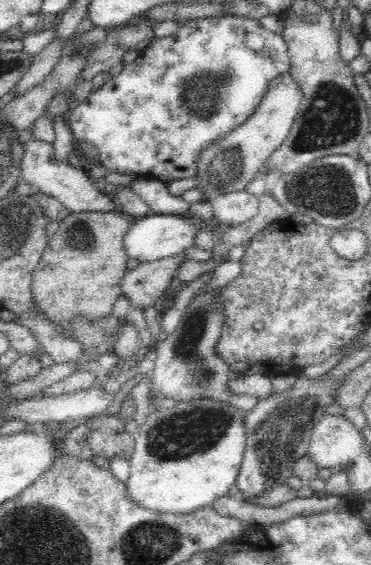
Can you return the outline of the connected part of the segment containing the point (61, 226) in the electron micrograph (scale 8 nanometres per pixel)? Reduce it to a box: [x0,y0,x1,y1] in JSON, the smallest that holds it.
[31,210,131,331]

